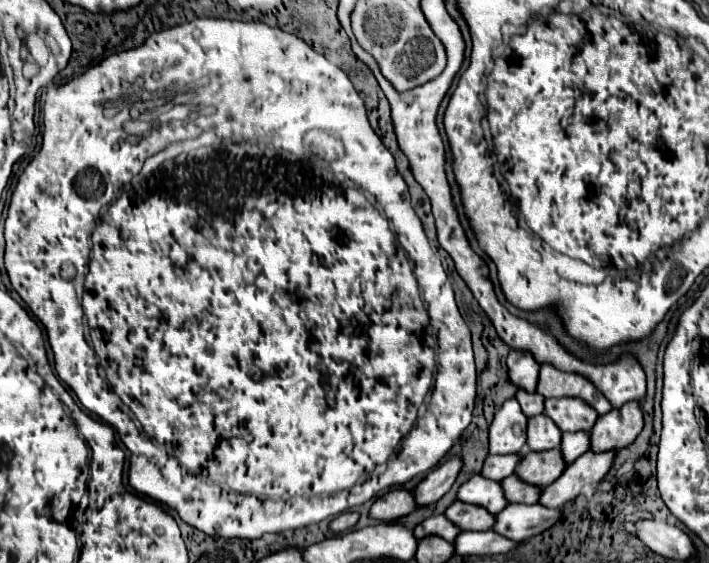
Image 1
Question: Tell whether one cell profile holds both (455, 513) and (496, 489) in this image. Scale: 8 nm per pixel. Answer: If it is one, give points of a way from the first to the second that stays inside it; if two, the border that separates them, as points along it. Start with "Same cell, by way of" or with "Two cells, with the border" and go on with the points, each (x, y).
Two cells, with the border (455, 501), (465, 502), (469, 505), (481, 506), (481, 509), (486, 509), (490, 514), (493, 515)

